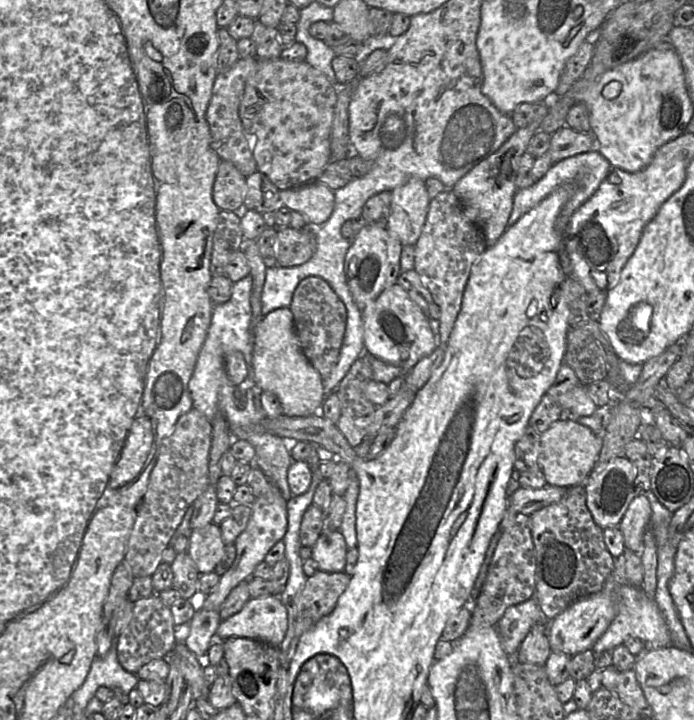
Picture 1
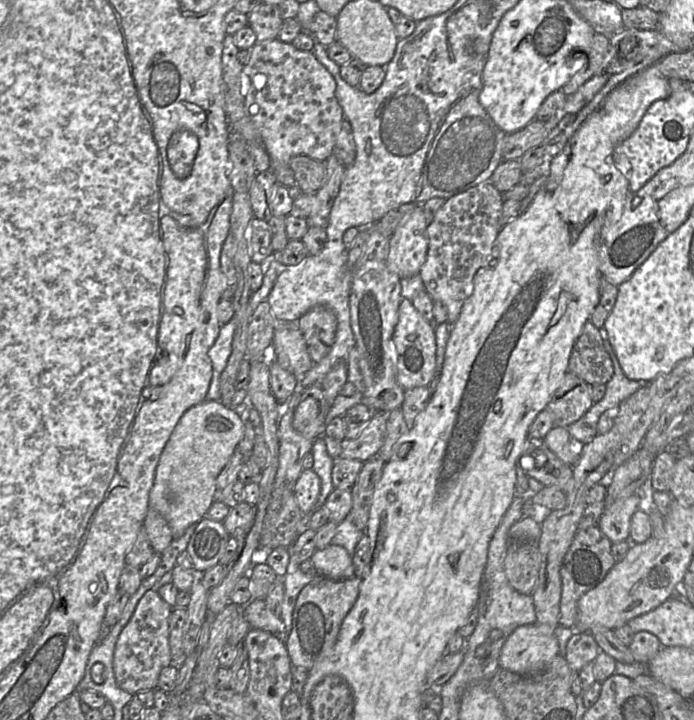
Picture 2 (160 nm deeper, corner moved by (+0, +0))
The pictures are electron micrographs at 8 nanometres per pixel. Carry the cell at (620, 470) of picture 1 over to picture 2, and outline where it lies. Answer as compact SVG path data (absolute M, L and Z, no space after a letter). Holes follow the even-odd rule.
M635 493L604 509L597 527L611 543L629 539L631 518L639 509L640 501L640 495Z

